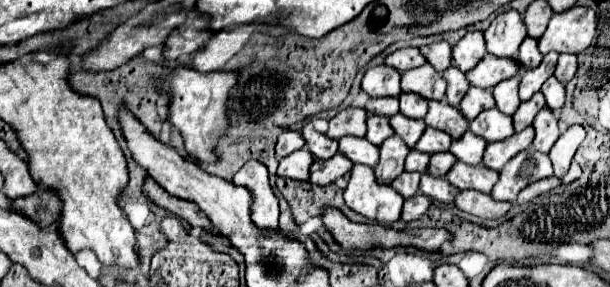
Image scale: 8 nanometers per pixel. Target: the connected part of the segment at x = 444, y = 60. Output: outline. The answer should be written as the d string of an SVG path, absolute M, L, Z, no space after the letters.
M441 40L441 42L435 42L435 44L429 44L429 46L421 46L419 52L425 56L425 60L437 70L437 72L443 72L451 66L451 46Z

